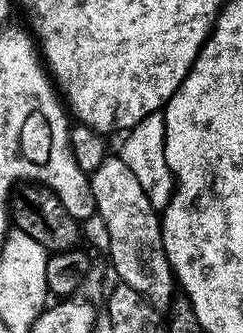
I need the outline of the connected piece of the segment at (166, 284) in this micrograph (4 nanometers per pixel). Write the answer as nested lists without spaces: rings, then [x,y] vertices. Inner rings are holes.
[[[118,156],[104,158],[102,164],[98,164],[98,168],[91,171],[90,181],[96,201],[97,215],[106,224],[106,232],[110,232],[110,244],[106,248],[106,254],[112,257],[112,266],[120,277],[117,279],[123,285],[134,288],[134,292],[142,295],[156,310],[167,311],[177,293],[178,283],[164,251],[164,241],[160,231],[162,218],[157,207],[146,196],[146,192],[142,192],[142,184],[138,184],[138,176],[134,176],[134,172],[130,172],[130,168],[126,168],[126,164]]]

